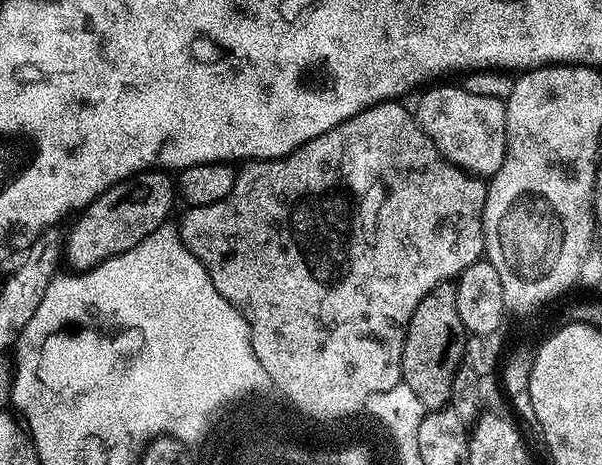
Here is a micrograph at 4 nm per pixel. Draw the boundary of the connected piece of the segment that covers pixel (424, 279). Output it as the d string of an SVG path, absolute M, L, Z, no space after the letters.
M393 100L368 106L350 120L322 132L322 136L314 136L297 150L291 150L285 158L252 160L241 165L236 172L234 188L230 188L228 195L214 204L187 207L178 221L178 233L184 241L184 247L206 268L214 288L218 288L218 292L231 306L240 309L241 314L248 314L248 318L252 318L256 354L260 354L260 362L268 366L268 374L272 374L272 378L280 382L280 386L284 386L284 390L288 390L288 394L292 394L292 398L296 398L304 410L312 410L312 414L324 414L324 418L332 418L332 414L345 414L345 411L352 410L352 406L359 402L356 394L362 396L362 366L366 368L364 372L368 372L370 386L374 384L376 370L370 360L376 358L370 358L370 354L394 356L390 358L388 370L388 378L392 382L394 372L400 372L401 348L414 308L418 308L420 301L439 282L459 278L460 273L470 264L481 261L484 254L484 229L480 211L483 210L488 195L485 179L447 162L432 139L426 136L426 132L422 132L415 113L409 107L407 110L402 103L403 101Z

